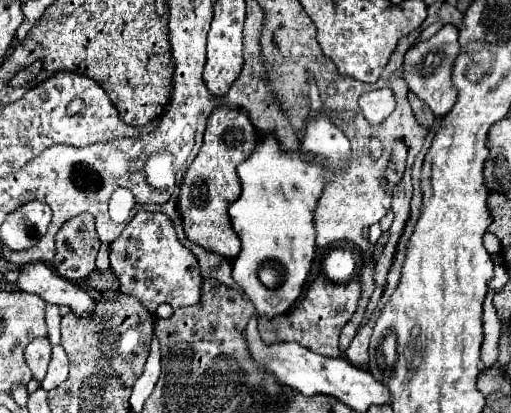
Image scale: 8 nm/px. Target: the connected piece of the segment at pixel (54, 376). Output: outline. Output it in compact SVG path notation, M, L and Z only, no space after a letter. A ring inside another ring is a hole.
M61 345L53 347L53 355L51 355L51 363L49 363L49 371L47 371L47 377L45 381L41 383L41 387L45 391L51 391L55 389L57 385L61 385L69 375L69 361L67 361L67 353Z

